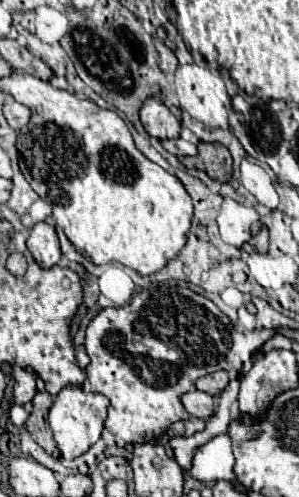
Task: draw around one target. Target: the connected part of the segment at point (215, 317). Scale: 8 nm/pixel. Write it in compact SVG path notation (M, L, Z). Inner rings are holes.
M159 284L151 290L141 290L127 306L101 310L87 326L85 350L91 358L87 366L87 378L93 392L99 392L111 400L105 428L115 436L117 446L143 444L161 436L173 422L187 420L189 414L181 402L181 396L191 392L195 382L207 374L225 370L239 372L251 352L275 334L273 330L255 330L249 336L239 334L231 320L205 296L181 288Z

